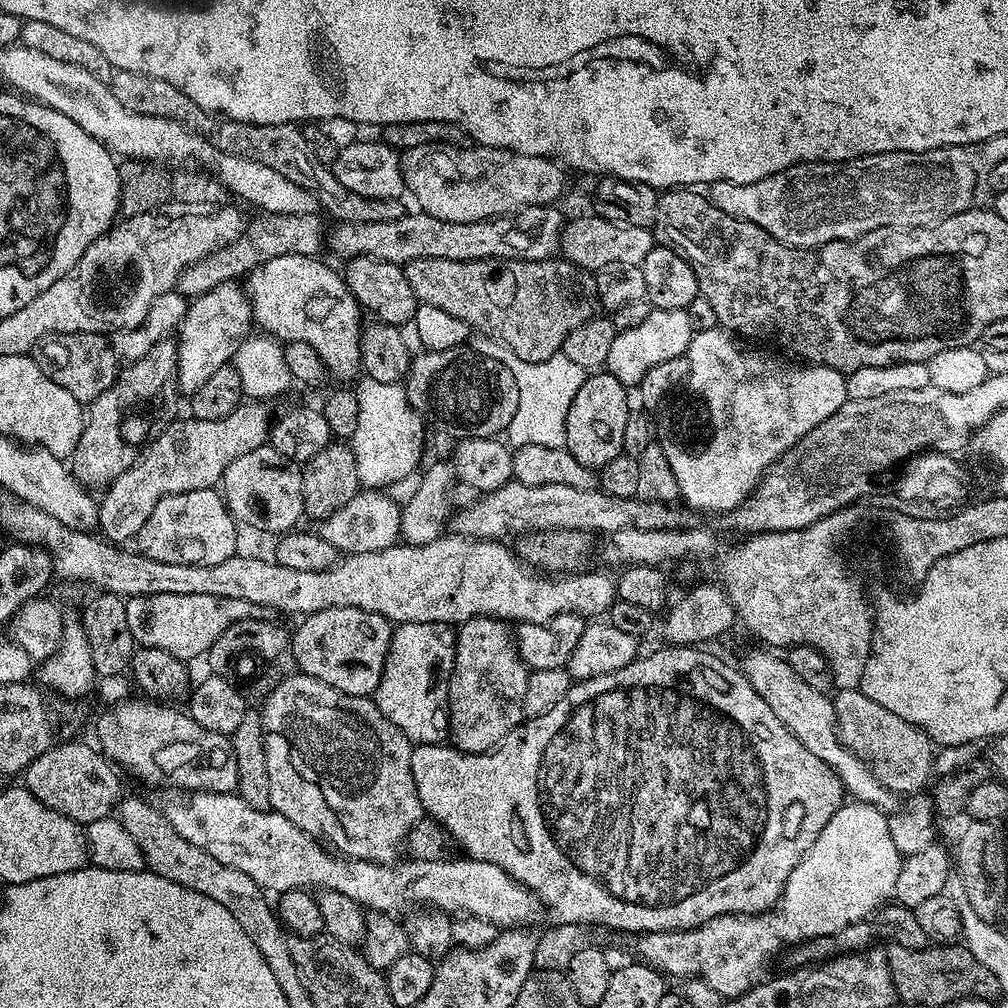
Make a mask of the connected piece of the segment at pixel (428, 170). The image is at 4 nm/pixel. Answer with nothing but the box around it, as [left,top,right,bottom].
[403,144,565,222]

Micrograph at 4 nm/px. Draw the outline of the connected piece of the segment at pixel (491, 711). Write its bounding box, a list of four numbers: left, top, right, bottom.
[448,616,529,753]

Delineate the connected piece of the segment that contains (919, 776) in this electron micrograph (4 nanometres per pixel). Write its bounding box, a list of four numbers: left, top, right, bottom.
[832,690,933,794]

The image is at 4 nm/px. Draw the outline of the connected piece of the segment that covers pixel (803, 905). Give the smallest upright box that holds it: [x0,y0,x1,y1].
[636,802,902,998]

